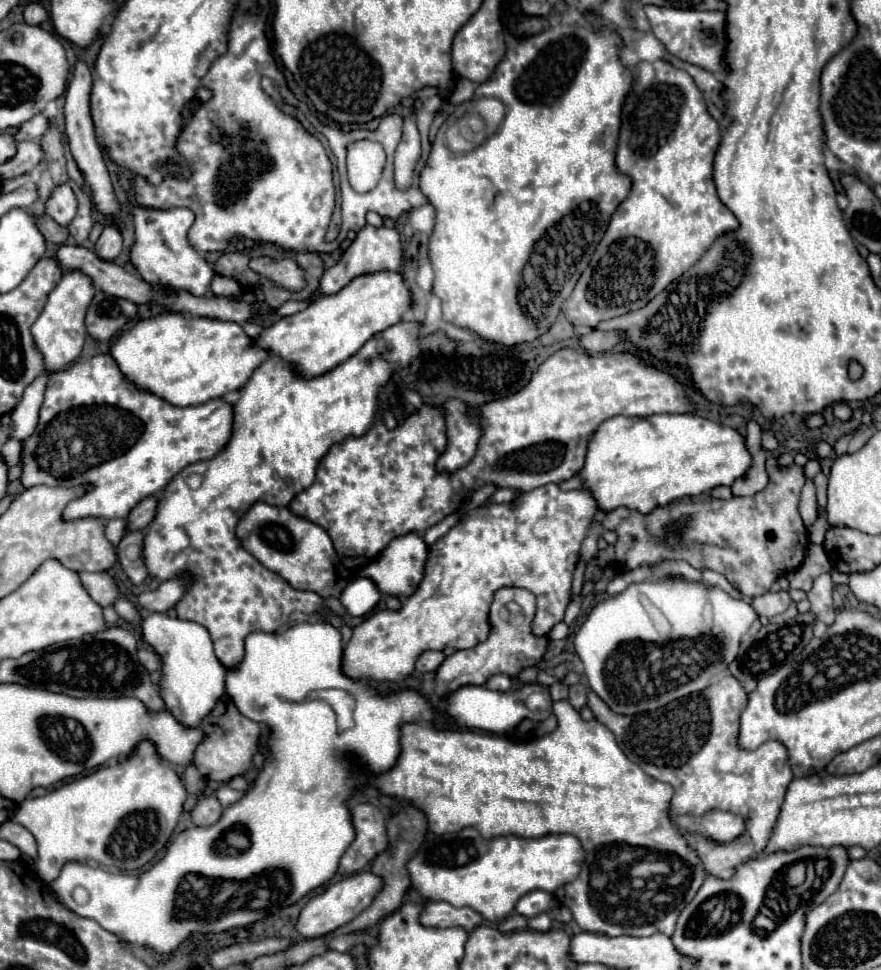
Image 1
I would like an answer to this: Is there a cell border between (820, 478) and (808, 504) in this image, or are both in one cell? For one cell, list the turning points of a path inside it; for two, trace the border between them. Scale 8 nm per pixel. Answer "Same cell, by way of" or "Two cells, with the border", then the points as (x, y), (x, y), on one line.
Two cells, with the border (813, 480), (816, 489), (818, 510), (820, 512)

